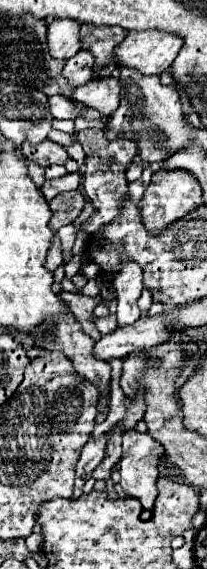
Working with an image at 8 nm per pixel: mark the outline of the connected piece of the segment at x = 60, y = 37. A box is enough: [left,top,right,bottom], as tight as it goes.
[47,19,81,59]

